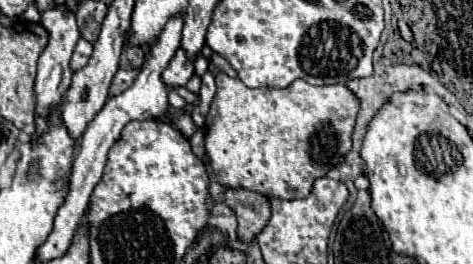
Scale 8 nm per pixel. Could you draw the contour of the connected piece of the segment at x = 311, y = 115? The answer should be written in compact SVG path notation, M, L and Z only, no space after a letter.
M218 73L216 75L216 95L214 95L214 101L210 105L210 111L206 115L206 143L204 143L204 149L206 149L206 157L208 157L208 163L210 163L210 169L216 177L216 181L224 187L230 187L230 189L248 189L248 191L256 191L256 193L262 193L264 197L280 197L280 199L300 199L300 197L308 197L310 189L312 189L312 183L320 177L324 177L328 173L328 169L336 167L344 155L350 151L352 147L352 131L354 131L354 123L356 123L356 113L360 109L360 103L356 99L356 95L346 89L344 85L322 85L322 87L314 87L302 79L296 79L292 81L286 89L250 89L246 87L238 77L228 77L226 73Z

